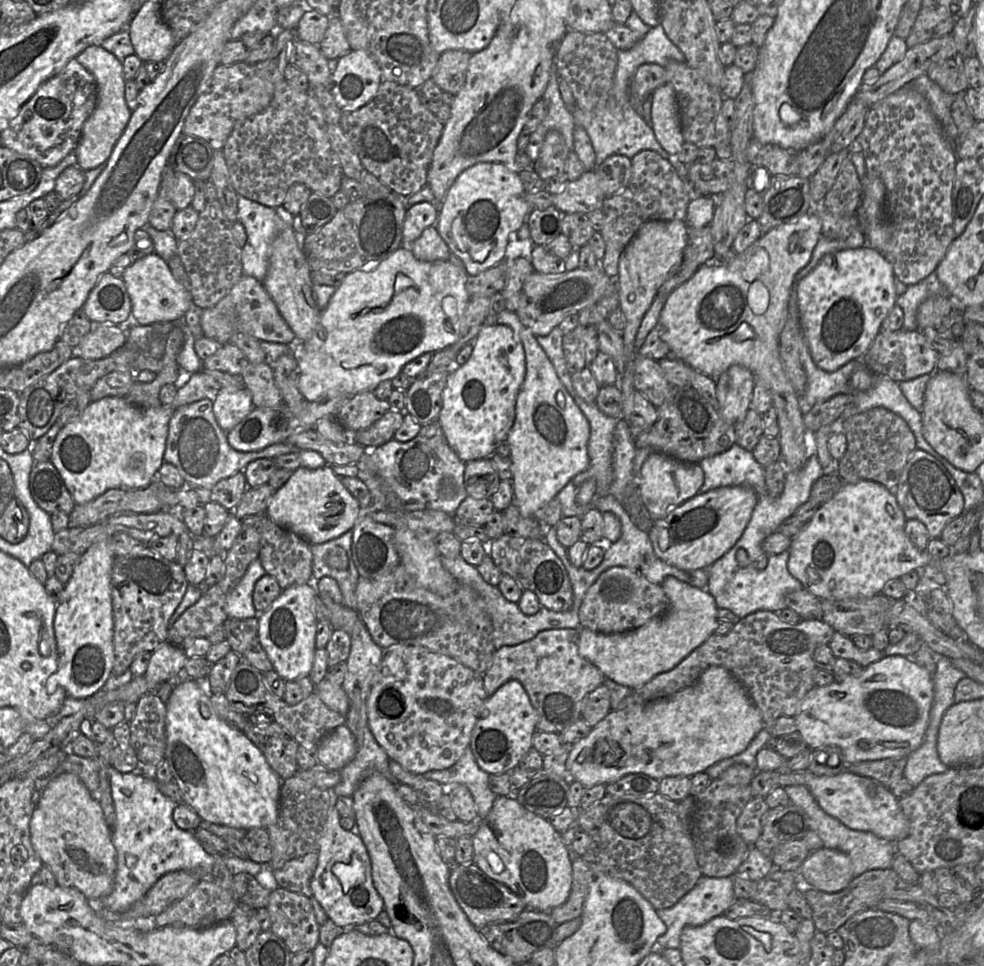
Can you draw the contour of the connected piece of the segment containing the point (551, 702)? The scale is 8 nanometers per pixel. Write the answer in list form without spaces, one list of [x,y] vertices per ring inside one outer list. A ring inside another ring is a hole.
[[[550,629],[539,632],[533,639],[515,646],[502,646],[493,654],[492,662],[483,674],[486,693],[494,694],[509,680],[517,680],[525,688],[538,714],[537,731],[560,733],[581,717],[584,697],[607,678],[591,662],[578,653],[578,629]]]

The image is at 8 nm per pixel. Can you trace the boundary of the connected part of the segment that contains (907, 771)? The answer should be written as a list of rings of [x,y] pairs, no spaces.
[[[927,727],[922,743],[913,751],[907,760],[903,771],[905,777],[913,787],[918,786],[925,778],[933,774],[939,774],[950,769],[939,758],[937,751],[938,733],[930,738],[930,727]]]

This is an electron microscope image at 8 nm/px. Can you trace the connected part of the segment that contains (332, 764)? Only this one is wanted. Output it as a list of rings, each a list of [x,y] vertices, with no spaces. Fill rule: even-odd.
[[[345,725],[336,727],[317,744],[319,763],[331,770],[340,771],[353,760],[356,752],[355,736]]]

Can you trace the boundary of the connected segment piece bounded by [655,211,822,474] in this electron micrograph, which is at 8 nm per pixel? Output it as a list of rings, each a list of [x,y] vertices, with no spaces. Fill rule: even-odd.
[[[811,211],[795,222],[782,224],[764,232],[746,251],[738,254],[732,263],[725,266],[705,264],[699,267],[689,280],[670,293],[655,326],[660,338],[668,344],[671,356],[693,369],[717,378],[730,366],[741,365],[768,388],[777,413],[780,460],[786,466],[787,474],[800,470],[807,458],[816,454],[815,432],[806,429],[801,395],[795,392],[783,369],[779,354],[779,337],[788,318],[788,305],[796,277],[810,262],[813,249],[821,235],[821,219]]]

